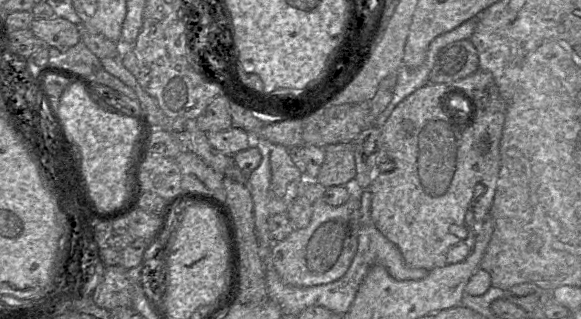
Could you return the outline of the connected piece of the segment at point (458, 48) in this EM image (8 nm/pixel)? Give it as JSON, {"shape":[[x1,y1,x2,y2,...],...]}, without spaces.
{"shape":[[470,40,450,43,437,54,428,83,440,84,461,80,479,69,478,52]]}

